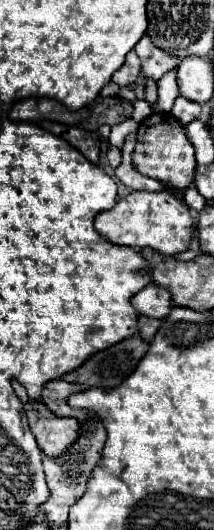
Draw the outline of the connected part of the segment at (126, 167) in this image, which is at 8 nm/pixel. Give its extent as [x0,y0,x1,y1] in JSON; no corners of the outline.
[115,134,165,191]

